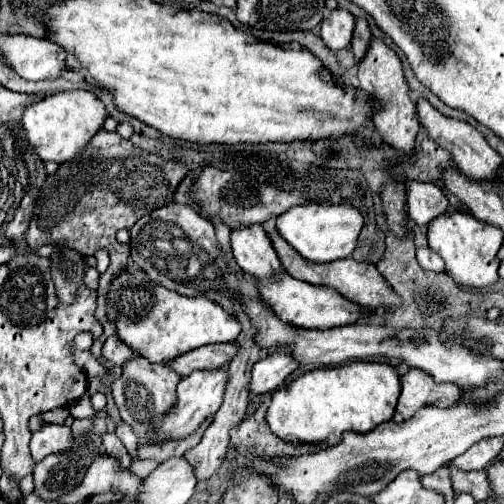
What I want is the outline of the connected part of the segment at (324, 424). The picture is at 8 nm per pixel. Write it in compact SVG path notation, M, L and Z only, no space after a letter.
M349 362L333 368L317 368L305 372L297 380L293 380L287 388L281 388L273 394L271 406L267 410L267 424L275 436L289 444L319 444L319 446L335 446L341 442L343 432L371 432L375 426L389 422L395 414L397 398L401 392L401 376L391 364L377 362Z

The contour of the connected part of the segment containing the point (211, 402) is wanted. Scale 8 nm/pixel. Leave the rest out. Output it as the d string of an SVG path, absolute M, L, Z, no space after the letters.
M197 370L197 372L181 378L181 382L177 386L177 400L173 404L173 410L169 410L169 414L163 418L159 428L149 432L153 442L183 440L189 434L193 434L203 424L205 418L213 416L219 410L223 392L225 392L225 384L227 384L227 370Z

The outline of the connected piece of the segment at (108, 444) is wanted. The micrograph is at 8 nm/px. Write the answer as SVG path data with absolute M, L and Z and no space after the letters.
M105 432L105 434L103 434L103 446L105 446L105 452L107 452L109 456L117 458L117 460L121 462L121 466L123 466L123 468L131 464L131 460L133 460L133 458L129 456L129 452L127 452L127 450L125 450L125 446L123 446L123 442L121 442L115 434Z

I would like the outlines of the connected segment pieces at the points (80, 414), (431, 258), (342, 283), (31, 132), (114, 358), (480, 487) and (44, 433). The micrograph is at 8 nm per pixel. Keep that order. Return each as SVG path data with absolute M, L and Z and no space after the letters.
M83 396L83 398L79 398L77 404L71 404L69 412L73 418L95 418L95 410L89 402L89 396Z
M417 248L417 262L421 268L431 272L443 272L445 264L439 254L435 254L431 248Z
M269 230L269 240L273 242L273 248L283 264L283 270L297 280L305 280L309 284L327 284L337 288L339 294L343 294L347 300L357 302L361 306L369 306L373 310L377 310L379 306L399 306L401 298L391 290L391 286L385 282L385 278L377 272L377 268L373 264L365 264L365 262L355 262L353 258L347 260L335 260L329 264L317 264L317 262L309 262L305 258L301 258L297 254L297 250L293 250L279 234L277 230Z
M65 90L45 96L41 102L31 104L23 114L23 128L27 132L29 144L35 148L41 160L49 162L71 162L85 150L91 138L103 128L107 120L107 108L101 106L101 100L89 90Z
M111 334L103 342L103 356L105 356L105 360L109 360L113 364L123 366L127 360L133 358L133 350L125 342L121 342L121 338L117 338L117 334Z
M449 464L451 470L451 482L453 482L453 490L455 492L469 492L473 494L473 498L479 500L487 500L489 498L489 482L487 482L487 472L485 470L471 470L471 472L463 472L461 468Z
M45 424L41 430L33 434L30 441L30 452L37 462L51 454L63 454L71 450L73 434L71 428L59 424Z

